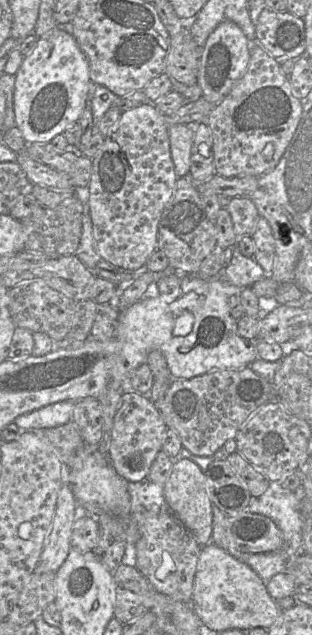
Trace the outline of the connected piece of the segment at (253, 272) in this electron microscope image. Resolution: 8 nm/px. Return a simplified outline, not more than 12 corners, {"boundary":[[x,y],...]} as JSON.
{"boundary":[[236,246],[220,278],[239,289],[269,275]]}

